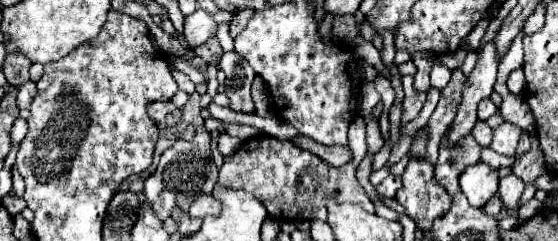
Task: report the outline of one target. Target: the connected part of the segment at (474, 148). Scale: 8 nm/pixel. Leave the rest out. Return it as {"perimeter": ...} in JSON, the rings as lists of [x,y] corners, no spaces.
{"perimeter":[[[444,135],[442,143],[440,143],[440,157],[436,163],[436,181],[440,185],[446,187],[446,191],[450,195],[456,195],[460,191],[458,187],[458,177],[460,173],[468,167],[480,161],[480,151],[482,147],[476,145],[476,141],[472,141],[472,137],[464,137],[460,139],[460,145],[456,147],[448,147],[448,137]]]}

